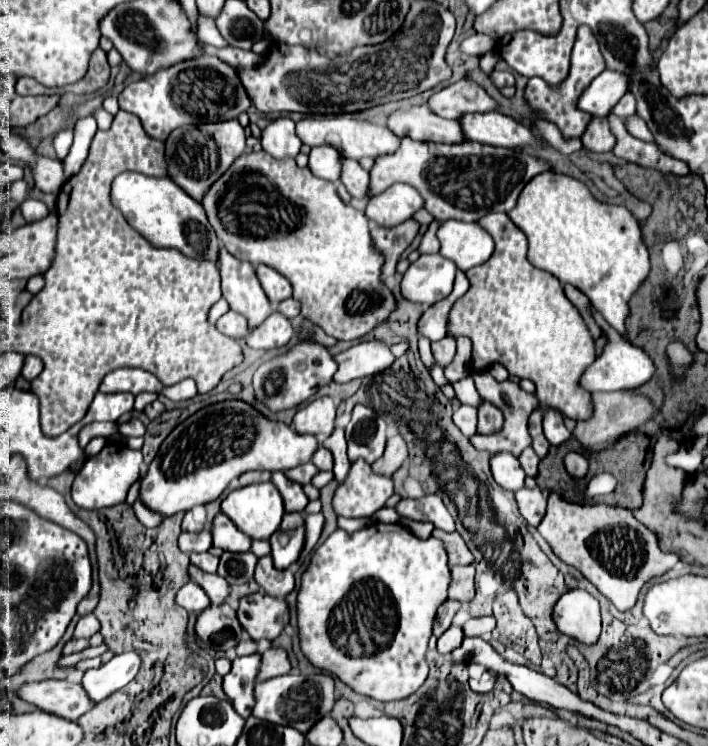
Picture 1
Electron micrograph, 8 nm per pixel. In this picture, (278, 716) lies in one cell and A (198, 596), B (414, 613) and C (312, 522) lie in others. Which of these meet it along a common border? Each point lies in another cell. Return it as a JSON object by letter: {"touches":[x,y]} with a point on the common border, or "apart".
{"A":"apart","B":{"touches":[328,673]},"C":"apart"}

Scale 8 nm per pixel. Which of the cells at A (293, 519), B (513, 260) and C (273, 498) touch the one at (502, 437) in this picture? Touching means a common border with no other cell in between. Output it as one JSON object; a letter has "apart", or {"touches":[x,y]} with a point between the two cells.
{"A":"apart","B":{"touches":[479,371]},"C":"apart"}

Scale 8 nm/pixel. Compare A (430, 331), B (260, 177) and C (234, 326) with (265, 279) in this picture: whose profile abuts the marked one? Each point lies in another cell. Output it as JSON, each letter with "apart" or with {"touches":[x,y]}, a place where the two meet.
{"A":"apart","B":{"touches":[279,273]},"C":"apart"}

